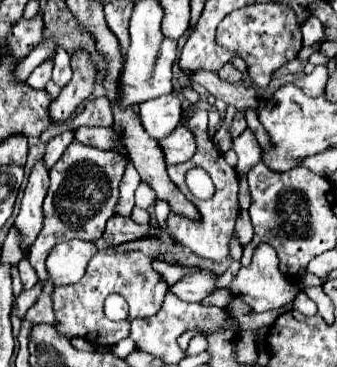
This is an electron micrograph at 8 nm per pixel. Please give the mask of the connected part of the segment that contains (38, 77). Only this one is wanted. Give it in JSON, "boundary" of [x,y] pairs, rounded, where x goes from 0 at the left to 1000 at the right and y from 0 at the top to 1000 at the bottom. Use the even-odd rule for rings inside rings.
{"boundary":[[[154,163],[148,169],[131,169],[131,174],[119,174],[89,207],[83,207],[83,218],[77,218],[77,229],[89,234],[89,240],[101,240],[101,245],[131,245],[131,234],[136,234],[136,223],[148,218],[148,207],[154,207]]]}

